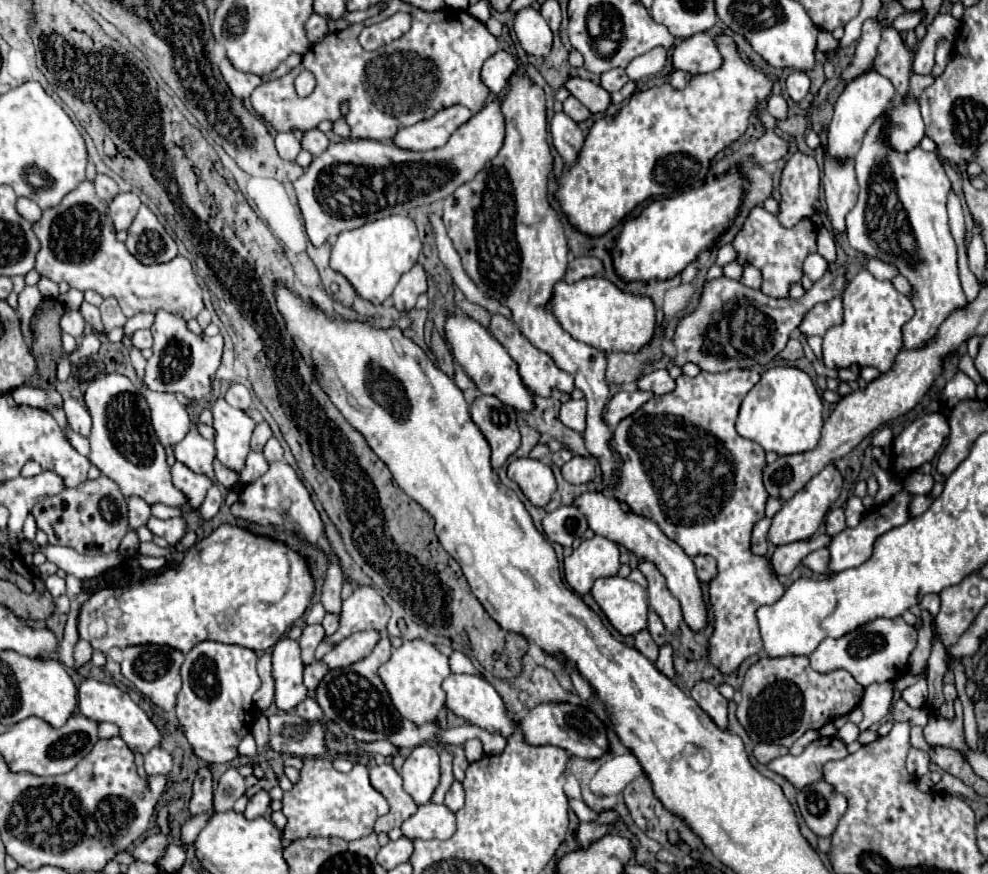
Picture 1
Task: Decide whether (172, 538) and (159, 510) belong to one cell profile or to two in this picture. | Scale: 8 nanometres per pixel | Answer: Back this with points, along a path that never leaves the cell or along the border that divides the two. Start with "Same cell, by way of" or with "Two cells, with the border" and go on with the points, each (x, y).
Two cells, with the border (152, 515), (163, 520), (169, 518), (176, 518), (177, 516), (183, 515)

